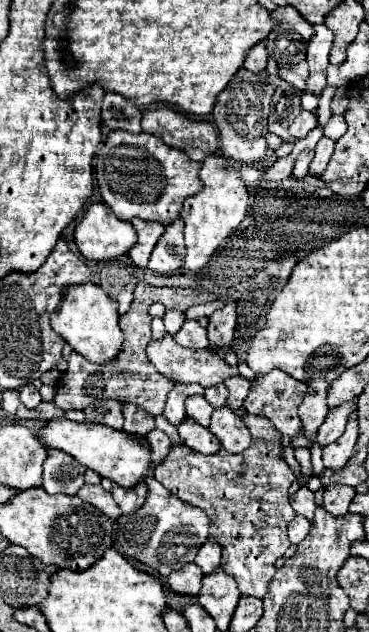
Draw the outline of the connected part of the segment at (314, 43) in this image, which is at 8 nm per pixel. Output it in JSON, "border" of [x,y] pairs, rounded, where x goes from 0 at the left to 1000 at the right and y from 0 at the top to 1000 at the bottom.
{"border":[[[851,38],[856,54],[835,66],[835,104],[840,104],[840,123],[829,146],[867,149],[883,136],[883,104],[889,104],[889,85],[900,73],[905,54],[894,54],[894,44],[878,38]]]}

